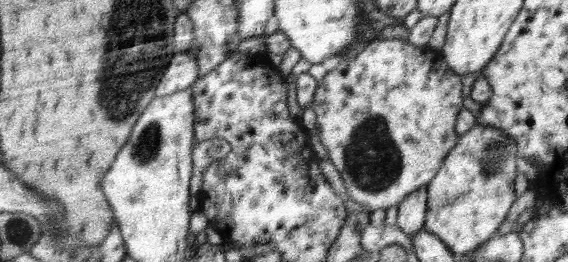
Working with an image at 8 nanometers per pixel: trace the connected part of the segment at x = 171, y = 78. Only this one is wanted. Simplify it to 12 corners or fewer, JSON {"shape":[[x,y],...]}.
{"shape":[[174,53],[156,86],[168,96],[196,83],[196,56]]}

